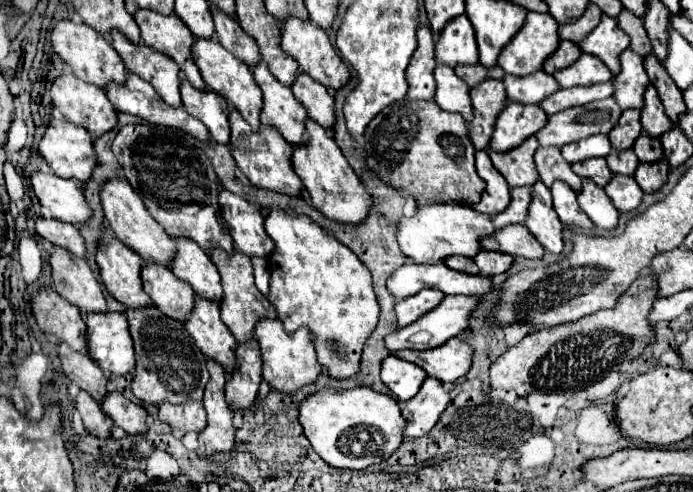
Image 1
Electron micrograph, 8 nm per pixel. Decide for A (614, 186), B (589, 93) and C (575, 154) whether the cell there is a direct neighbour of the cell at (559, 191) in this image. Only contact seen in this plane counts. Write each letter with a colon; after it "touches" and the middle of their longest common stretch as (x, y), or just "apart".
A: apart
B: apart
C: apart

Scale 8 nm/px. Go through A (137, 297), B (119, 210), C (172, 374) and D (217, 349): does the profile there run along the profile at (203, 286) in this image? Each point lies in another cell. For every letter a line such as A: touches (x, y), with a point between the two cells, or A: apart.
A: apart
B: touches (175, 249)
C: apart
D: touches (207, 298)

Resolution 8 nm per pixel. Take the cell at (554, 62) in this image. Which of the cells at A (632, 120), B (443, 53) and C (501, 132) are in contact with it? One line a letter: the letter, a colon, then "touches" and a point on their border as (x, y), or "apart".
A: apart
B: apart
C: apart

